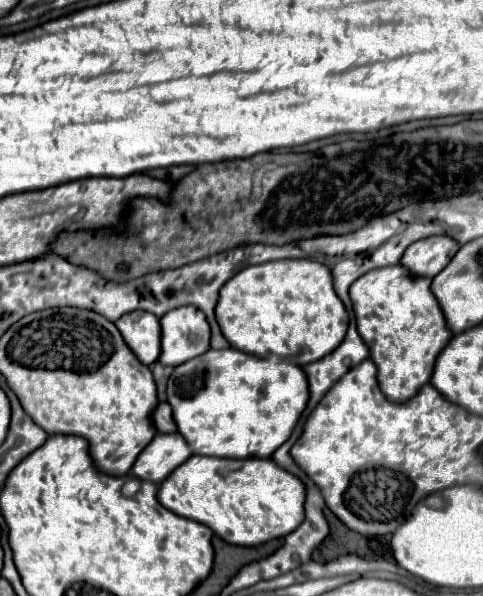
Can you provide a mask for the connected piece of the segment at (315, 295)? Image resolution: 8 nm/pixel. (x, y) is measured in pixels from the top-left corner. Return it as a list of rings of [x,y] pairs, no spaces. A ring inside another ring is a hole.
[[[282,259],[240,271],[220,289],[216,319],[228,343],[238,351],[272,361],[290,359],[296,365],[332,353],[350,321],[344,303],[334,293],[330,269],[312,259]]]

